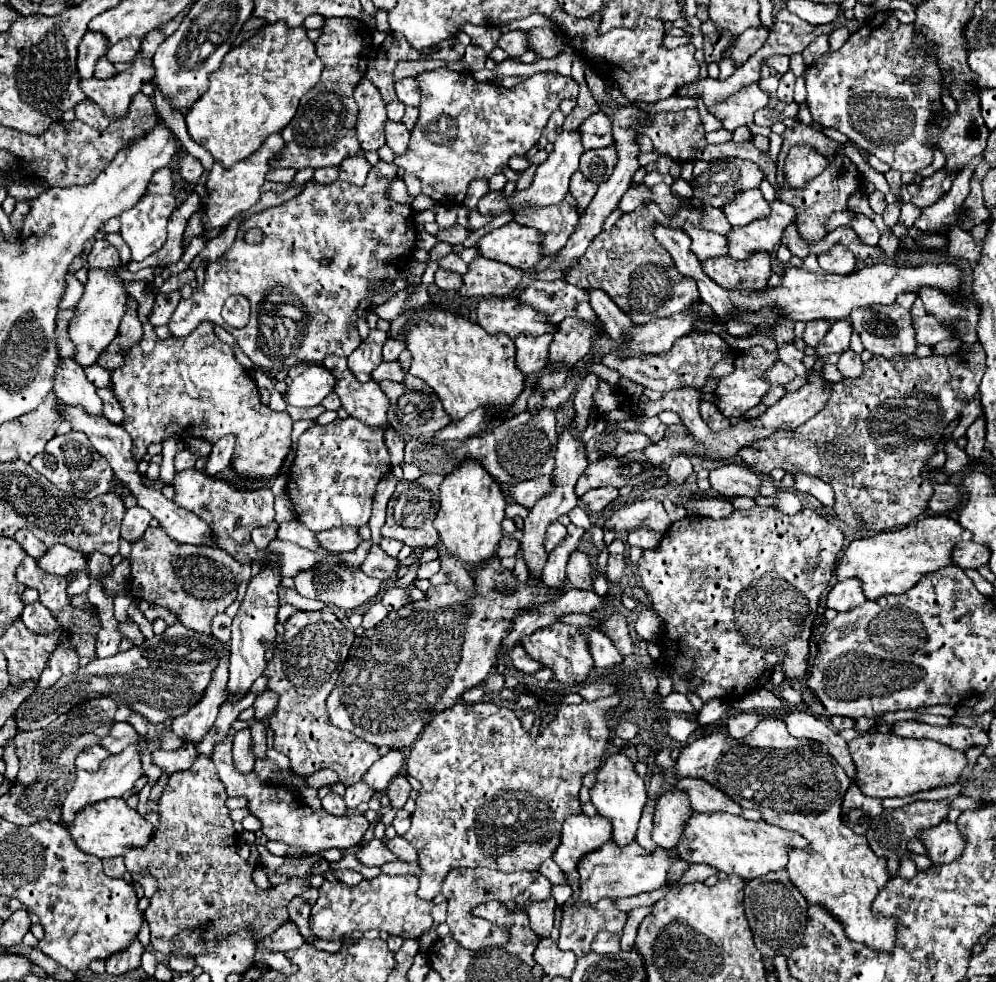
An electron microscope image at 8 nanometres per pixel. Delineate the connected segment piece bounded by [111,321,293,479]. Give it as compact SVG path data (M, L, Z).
M209 321L201 323L187 337L167 337L163 341L157 341L153 353L149 355L143 355L141 347L133 345L125 355L123 367L111 371L111 381L113 381L113 393L125 411L125 419L121 425L133 439L133 455L137 461L143 459L151 443L161 443L169 435L177 435L179 439L191 435L215 443L221 437L233 433L237 435L237 445L233 455L235 471L249 479L271 479L279 473L281 463L291 447L293 419L289 417L287 411L277 413L261 403L255 381L235 361L231 345L217 339L217 335L213 333L213 323Z

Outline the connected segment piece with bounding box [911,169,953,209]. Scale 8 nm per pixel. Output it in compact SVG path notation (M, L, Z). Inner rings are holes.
M935 171L931 177L925 177L921 181L921 191L919 195L911 197L911 203L917 205L919 209L925 209L929 205L933 205L943 193L947 193L953 185L953 179L947 179L947 175L943 175L943 171Z

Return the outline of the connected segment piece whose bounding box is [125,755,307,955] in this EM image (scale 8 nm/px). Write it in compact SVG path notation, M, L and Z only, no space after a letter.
M199 755L187 771L179 771L169 777L169 785L159 799L161 825L151 843L145 849L131 849L125 855L125 865L131 875L149 871L159 881L159 889L151 897L145 917L151 925L151 945L163 955L171 955L171 939L175 939L179 931L187 931L187 927L203 927L203 923L213 923L211 935L231 935L235 927L251 927L251 931L259 931L259 939L265 939L275 927L281 927L283 921L289 921L289 901L307 889L307 883L301 877L291 877L285 885L273 886L265 891L253 883L253 867L237 853L239 837L225 801L227 791L223 791L223 783L219 783L219 777L215 775L213 761L205 755Z

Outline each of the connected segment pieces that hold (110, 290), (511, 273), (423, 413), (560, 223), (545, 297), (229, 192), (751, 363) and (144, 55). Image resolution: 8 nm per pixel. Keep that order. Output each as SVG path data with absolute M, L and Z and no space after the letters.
M123 265L113 267L113 271L103 271L103 269L89 271L89 281L85 283L85 293L83 293L79 305L75 307L75 319L71 321L71 327L69 327L69 337L77 345L75 361L79 365L85 365L85 367L93 365L97 361L97 357L101 355L101 351L107 347L107 343L111 343L111 339L115 339L115 335L117 335L117 327L121 323L121 317L123 317L123 311L125 311L127 299L129 299L125 281L119 277L121 269L123 269Z
M479 255L469 263L469 271L463 275L463 287L459 289L459 295L463 297L511 295L515 289L521 287L521 279L523 271Z
M407 375L403 383L393 383L393 381L381 381L379 387L383 389L383 393L389 397L391 407L389 407L389 423L391 427L403 435L403 437L431 437L437 431L441 431L443 427L447 427L447 423L451 423L449 415L445 413L439 397L431 391L431 387L427 387L427 383L423 383L423 379Z
M563 201L551 207L521 211L515 217L515 221L539 229L545 235L543 255L551 255L565 247L567 239L571 237L571 231L575 231L575 223L579 221L579 215L571 203Z
M533 279L525 289L517 291L517 299L521 305L529 305L535 311L543 313L555 327L565 317L577 317L591 325L601 323L589 303L589 291L583 287L575 287L565 279Z
M269 135L265 139L265 143L259 147L259 151L255 151L251 157L247 157L245 161L235 163L233 167L223 167L221 163L215 163L213 169L209 171L209 179L207 179L207 189L209 189L209 199L201 201L201 205L207 209L205 217L203 217L203 225L205 229L211 227L223 227L231 221L233 215L251 209L259 199L261 199L261 189L263 183L267 183L267 173L273 171L271 167L271 159L283 149L283 137L277 135Z
M751 347L747 351L741 351L737 357L735 357L735 371L727 377L721 377L719 379L719 385L717 385L717 395L719 395L719 411L725 415L725 417L743 417L749 409L757 407L765 395L765 391L769 391L769 385L765 383L763 375L769 367L773 367L775 363L779 361L779 355L773 351L765 351L763 347Z
M155 29L155 31L151 31L151 33L145 35L143 45L141 45L141 53L139 53L137 59L133 61L133 69L123 71L123 73L117 73L117 75L111 77L111 79L95 79L95 77L93 77L93 79L85 79L85 81L81 81L81 89L85 91L85 95L87 95L89 99L93 99L93 101L101 107L101 111L105 113L105 117L107 117L109 121L123 119L123 115L127 115L127 111L129 111L131 99L141 91L143 81L151 81L151 75L153 75L151 57L153 57L155 49L159 47L159 43L163 43L163 41L165 41L163 33Z

